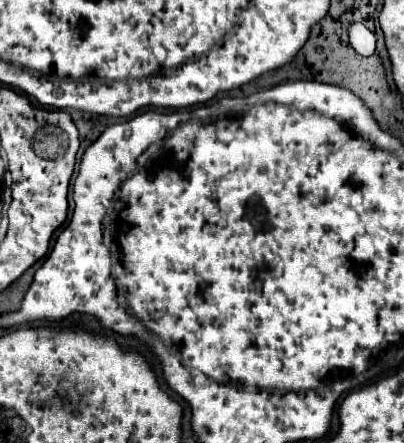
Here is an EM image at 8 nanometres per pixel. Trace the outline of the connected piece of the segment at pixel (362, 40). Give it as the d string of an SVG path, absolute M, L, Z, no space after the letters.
M353 23L349 27L349 43L359 55L367 57L375 53L375 35L363 23Z

